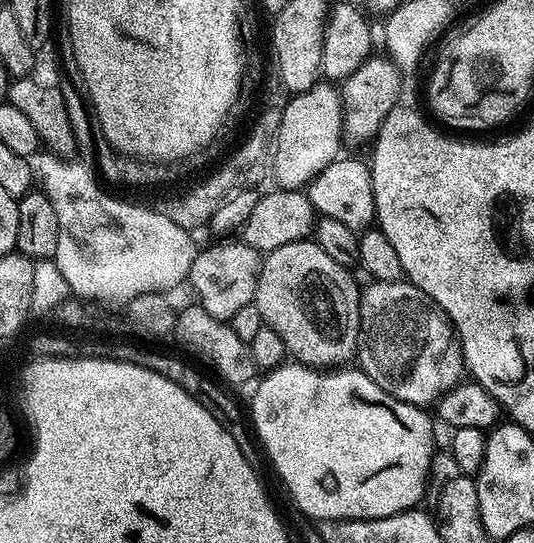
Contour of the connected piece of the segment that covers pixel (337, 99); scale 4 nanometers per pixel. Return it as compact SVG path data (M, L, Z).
M319 82L307 92L300 92L289 97L283 111L283 121L280 122L279 146L277 147L276 160L272 169L273 179L279 180L281 187L286 190L302 190L310 181L315 180L333 160L339 159L344 141L342 94L337 87L326 82Z

